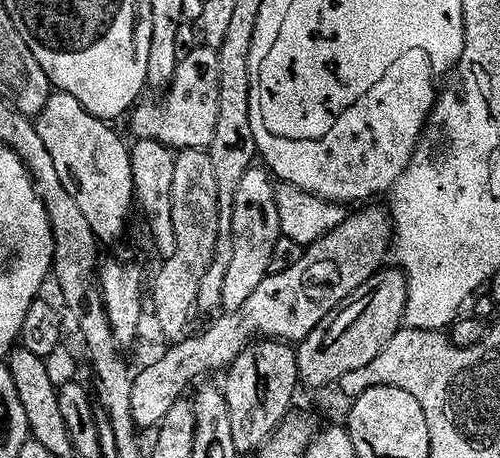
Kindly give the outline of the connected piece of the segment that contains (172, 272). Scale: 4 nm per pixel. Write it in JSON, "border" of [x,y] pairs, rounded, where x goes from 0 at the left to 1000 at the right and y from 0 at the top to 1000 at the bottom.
{"border":[[[414,328],[356,330],[346,367],[346,507],[354,507],[354,541],[346,541],[346,559],[332,563],[324,574],[326,592],[310,607],[310,694],[318,701],[320,725],[336,742],[364,740],[376,727],[374,710],[382,703],[382,683],[392,683],[402,618],[426,572],[440,474],[432,369],[426,367],[420,334]]]}

